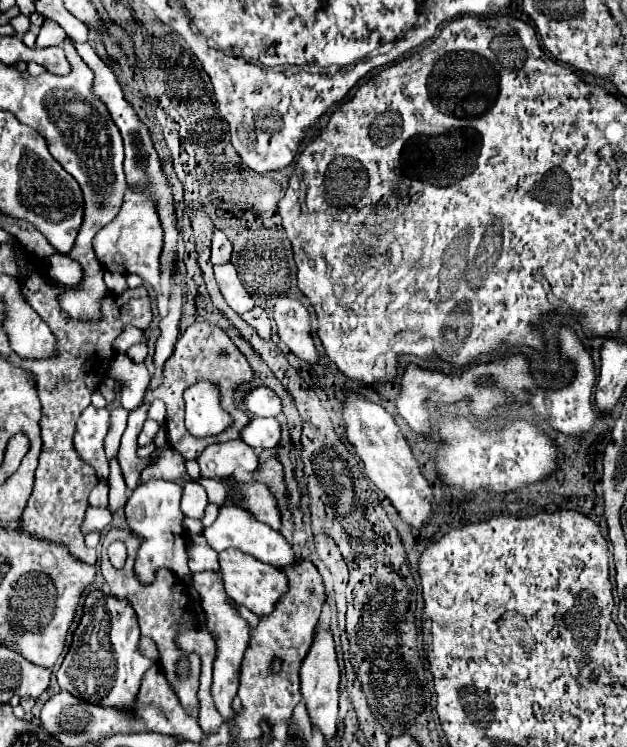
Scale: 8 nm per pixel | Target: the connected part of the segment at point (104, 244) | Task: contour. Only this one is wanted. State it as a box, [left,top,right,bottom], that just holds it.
[94,189,162,291]

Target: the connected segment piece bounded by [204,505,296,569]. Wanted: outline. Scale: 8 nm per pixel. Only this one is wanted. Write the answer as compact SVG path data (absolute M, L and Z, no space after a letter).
M222 505L220 515L214 521L214 525L204 529L204 537L214 551L224 551L228 547L236 547L236 549L250 553L256 559L260 559L268 565L274 565L278 569L284 567L284 565L292 565L296 561L296 555L294 555L292 547L288 545L288 541L278 531L274 531L266 523L258 521L248 509L244 509L240 505Z

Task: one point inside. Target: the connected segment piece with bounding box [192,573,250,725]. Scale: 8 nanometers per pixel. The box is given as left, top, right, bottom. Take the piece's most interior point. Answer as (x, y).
(231, 631)

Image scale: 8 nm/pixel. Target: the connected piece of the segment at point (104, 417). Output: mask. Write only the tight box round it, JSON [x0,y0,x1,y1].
[74,405,110,481]

